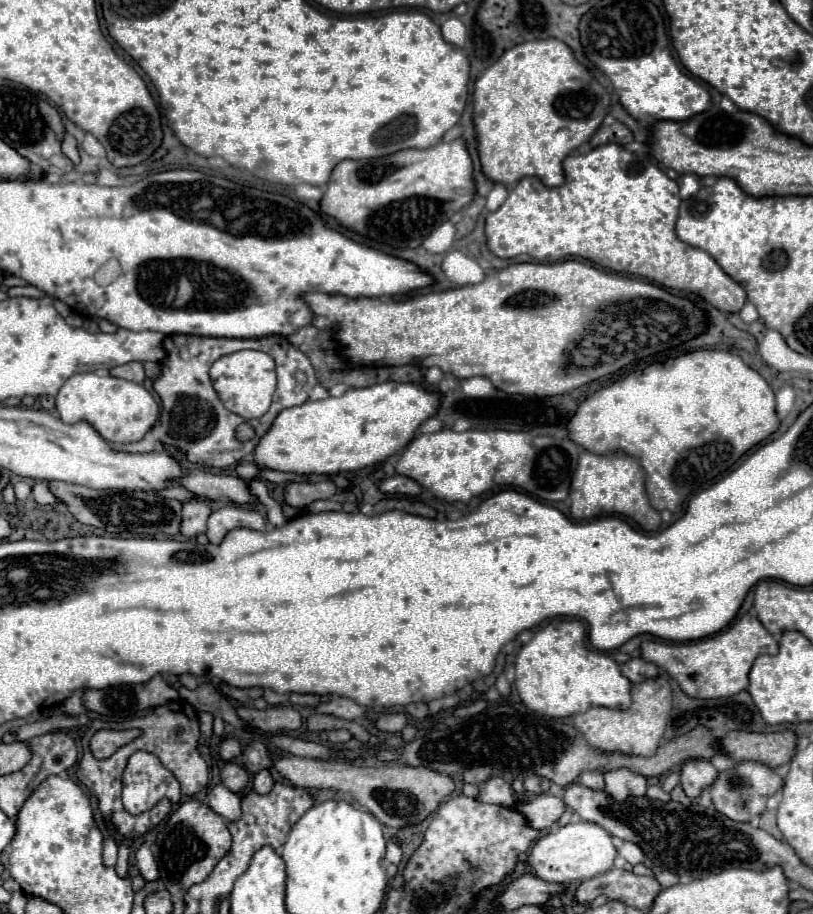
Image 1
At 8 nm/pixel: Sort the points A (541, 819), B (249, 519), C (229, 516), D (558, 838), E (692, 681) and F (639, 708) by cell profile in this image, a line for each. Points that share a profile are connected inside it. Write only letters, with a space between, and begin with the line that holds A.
A
B C
D
E
F

